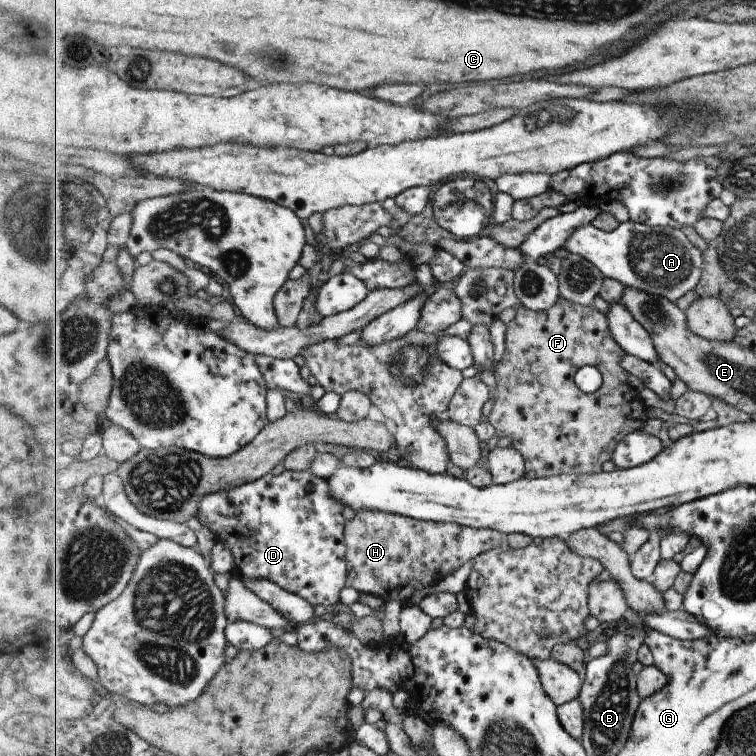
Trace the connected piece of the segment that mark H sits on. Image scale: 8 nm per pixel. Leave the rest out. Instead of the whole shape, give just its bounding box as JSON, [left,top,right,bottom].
[346,510,506,607]

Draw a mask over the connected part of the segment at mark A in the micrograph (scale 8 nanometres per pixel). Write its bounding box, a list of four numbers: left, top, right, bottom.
[565,222,705,302]

